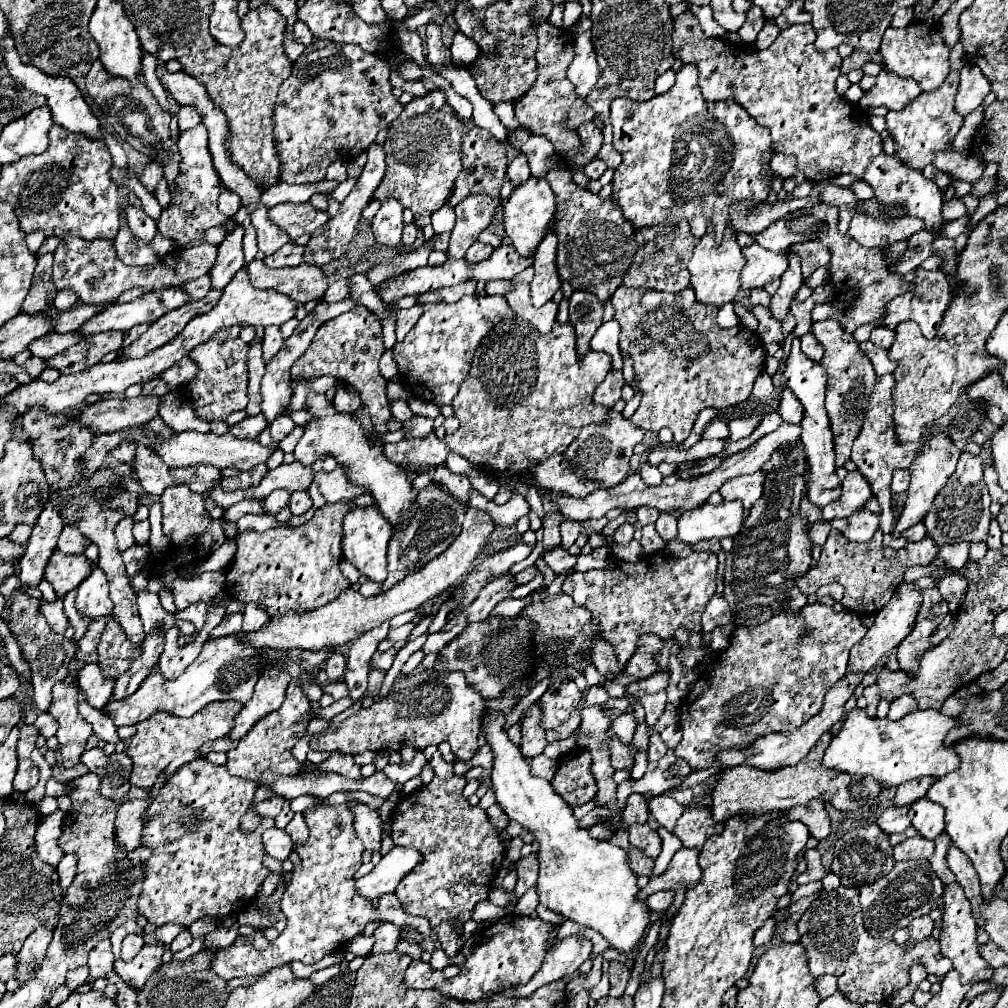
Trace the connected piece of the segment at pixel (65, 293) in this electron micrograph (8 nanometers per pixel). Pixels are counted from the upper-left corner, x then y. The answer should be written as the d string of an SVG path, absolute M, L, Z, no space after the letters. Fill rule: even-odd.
M60 289L58 295L56 295L56 299L54 299L54 307L60 309L60 311L64 311L64 309L72 307L72 303L76 303L76 301L78 301L76 293L72 293L70 289Z

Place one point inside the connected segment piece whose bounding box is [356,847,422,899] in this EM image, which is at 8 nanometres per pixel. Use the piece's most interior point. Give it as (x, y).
(384, 878)

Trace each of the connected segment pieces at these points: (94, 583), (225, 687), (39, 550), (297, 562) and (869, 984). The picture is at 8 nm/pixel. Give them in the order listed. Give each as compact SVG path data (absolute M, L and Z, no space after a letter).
M92 567L92 573L78 585L76 609L88 615L90 619L106 617L112 613L112 601L108 597L106 575L100 567Z
M238 635L208 639L202 647L202 653L196 657L196 661L192 661L186 667L186 671L178 679L166 681L162 679L160 673L152 673L140 685L140 689L126 701L110 701L108 711L112 713L112 721L116 721L116 727L120 727L120 725L136 725L148 719L156 711L166 711L178 717L190 717L212 701L232 699L246 703L252 697L252 687L256 679L262 675L262 671L270 671L276 667L286 671L290 677L298 679L304 673L318 671L334 651L336 651L334 647L324 647L318 651L298 651L298 649L278 651L264 647L248 647Z
M50 501L44 511L40 513L38 521L34 523L30 541L26 545L26 551L20 559L20 591L22 587L38 587L44 575L44 567L56 549L58 535L64 525L60 525L60 515L58 515L58 503Z
M352 501L324 505L314 517L298 527L284 525L264 533L240 533L240 547L226 569L224 593L230 599L254 601L272 619L280 619L290 611L310 611L330 603L350 581L340 571L342 561L342 519L354 509Z
M840 885L834 891L822 891L818 895L818 899L804 911L802 919L798 921L800 943L804 945L804 949L808 953L808 967L814 977L820 977L826 973L834 975L838 979L838 991L842 991L850 1001L856 1001L862 1005L868 1001L882 1003L892 993L902 989L908 983L908 971L914 961L922 963L928 973L934 973L938 977L944 977L950 971L950 963L946 957L942 957L940 943L934 937L926 937L922 941L916 941L914 945L898 945L892 937L872 937L862 925L862 911L860 911L858 895L860 893L856 887L848 889L844 885Z

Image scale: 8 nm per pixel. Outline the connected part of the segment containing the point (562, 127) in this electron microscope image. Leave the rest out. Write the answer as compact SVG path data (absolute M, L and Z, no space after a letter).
M546 21L536 23L536 35L538 35L538 49L536 49L538 77L536 77L536 83L532 85L532 89L514 103L516 117L534 135L548 137L552 141L552 145L556 147L558 155L572 159L582 149L582 139L580 139L578 131L566 129L568 111L570 111L572 103L578 99L576 87L572 87L572 83L566 77L566 69L574 55L574 35L570 35L566 29L552 27Z

